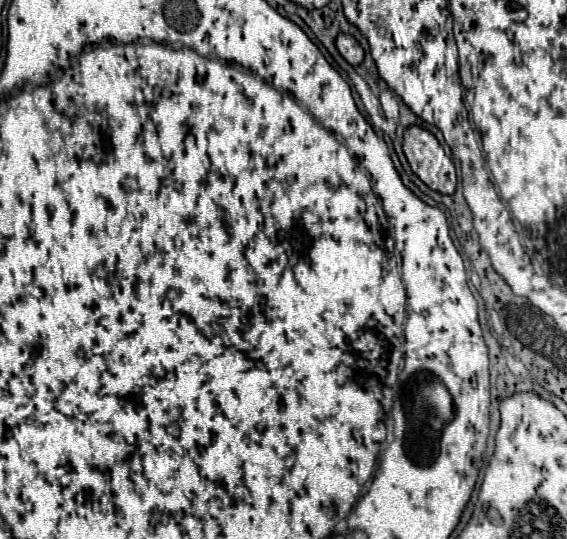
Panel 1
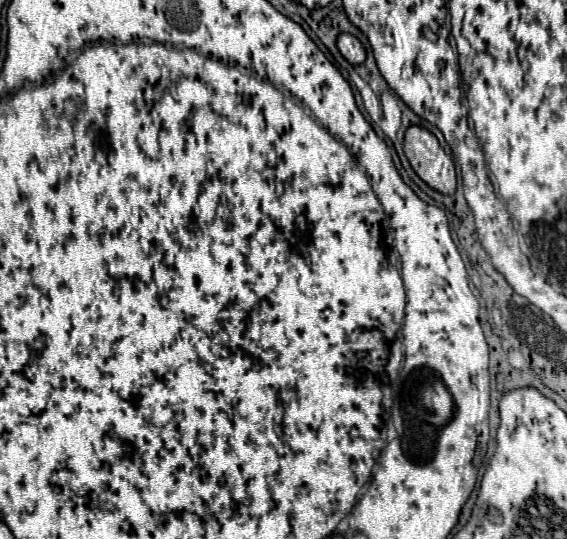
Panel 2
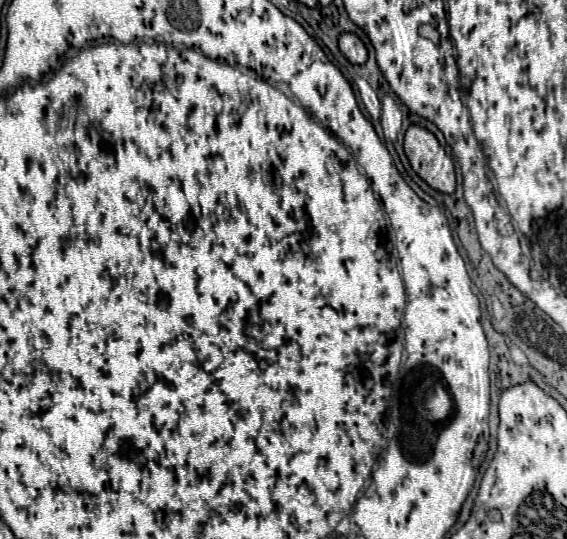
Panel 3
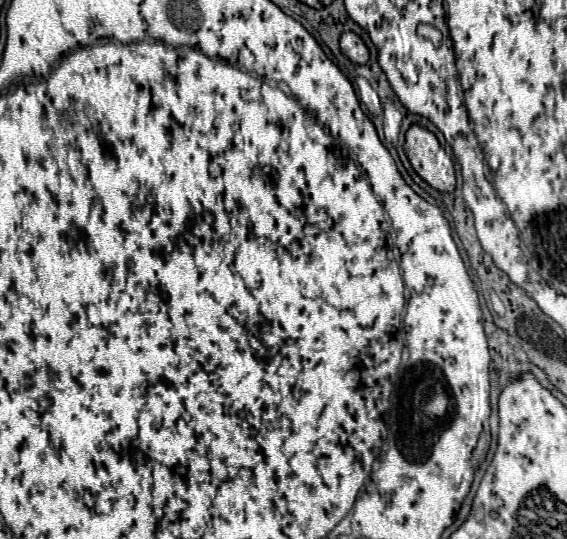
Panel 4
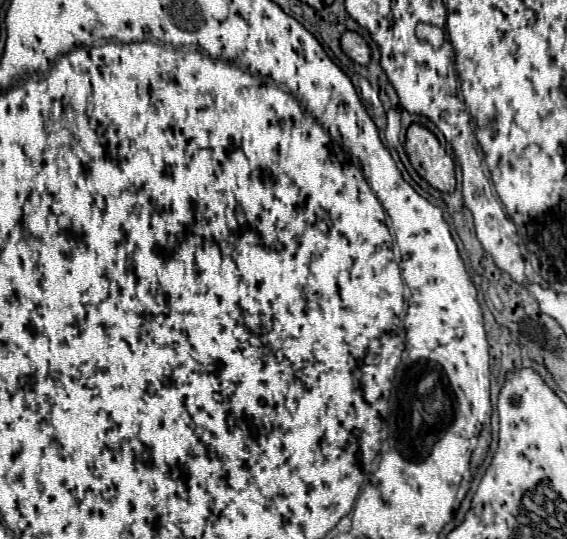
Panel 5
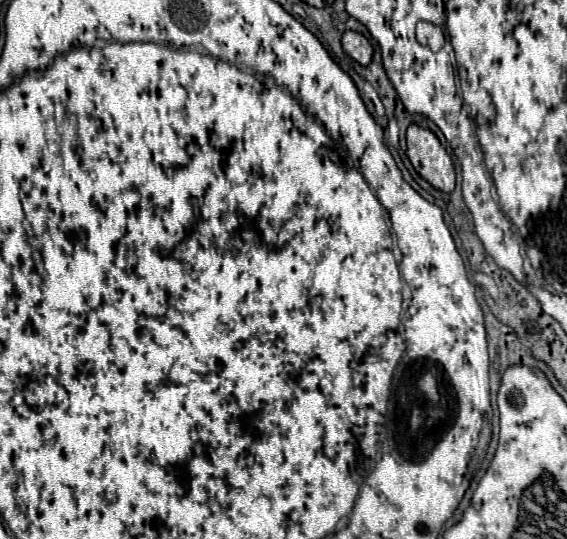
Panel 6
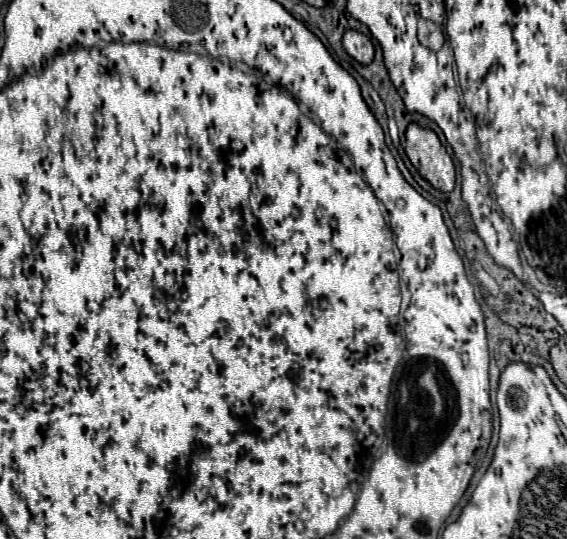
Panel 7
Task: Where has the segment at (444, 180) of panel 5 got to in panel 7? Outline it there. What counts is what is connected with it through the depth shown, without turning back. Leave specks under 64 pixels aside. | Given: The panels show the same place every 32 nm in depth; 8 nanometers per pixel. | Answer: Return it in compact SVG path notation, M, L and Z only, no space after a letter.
M410 124L406 130L406 156L434 188L442 192L454 190L454 162L432 130Z

